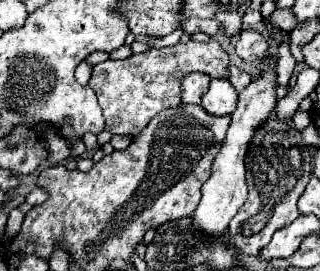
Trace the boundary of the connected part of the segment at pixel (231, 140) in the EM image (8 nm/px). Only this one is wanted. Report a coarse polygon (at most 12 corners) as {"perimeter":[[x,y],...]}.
{"perimeter":[[277,56],[239,92],[195,228],[223,236],[247,200],[245,156],[277,106]]}

